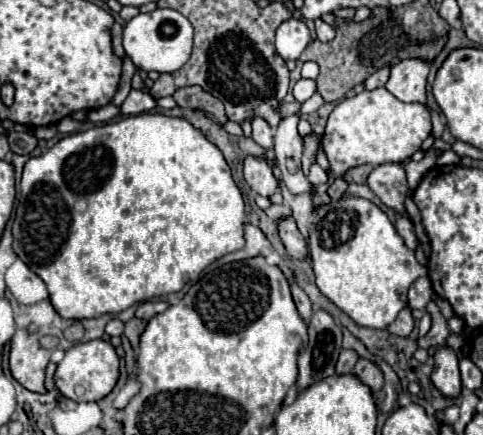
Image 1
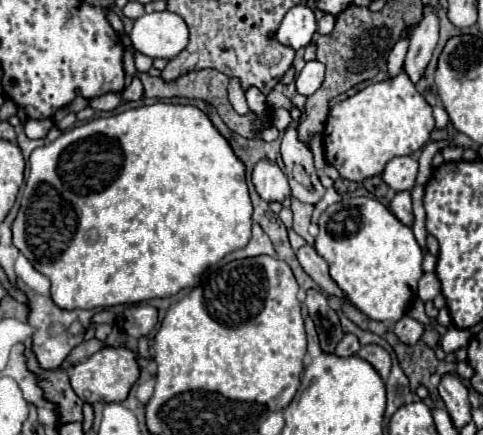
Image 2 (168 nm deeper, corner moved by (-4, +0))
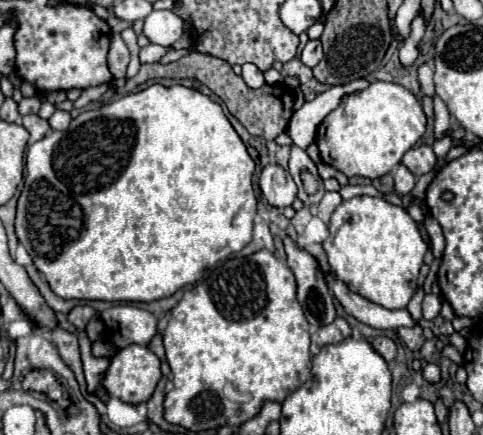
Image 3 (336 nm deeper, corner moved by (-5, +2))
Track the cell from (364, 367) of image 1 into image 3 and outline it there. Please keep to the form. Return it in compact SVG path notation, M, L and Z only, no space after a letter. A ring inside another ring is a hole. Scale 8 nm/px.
M378 336L372 340L372 348L386 360L386 362L392 362L396 358L396 344L386 338L386 336Z

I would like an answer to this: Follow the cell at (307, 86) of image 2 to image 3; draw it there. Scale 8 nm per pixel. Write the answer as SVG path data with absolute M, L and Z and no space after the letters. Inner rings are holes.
M310 40L304 50L302 50L302 62L308 66L308 68L314 68L320 60L322 60L322 44L320 40Z

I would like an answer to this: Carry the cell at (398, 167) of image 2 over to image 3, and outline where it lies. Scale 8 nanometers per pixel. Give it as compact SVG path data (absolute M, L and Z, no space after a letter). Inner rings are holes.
M414 146L410 148L404 158L402 158L402 164L418 178L422 174L428 174L436 168L436 154L432 152L432 146Z

